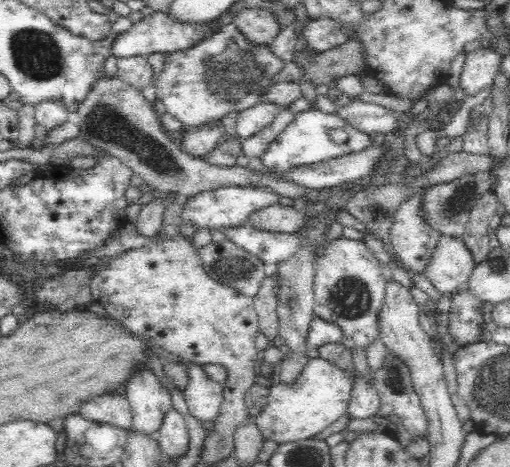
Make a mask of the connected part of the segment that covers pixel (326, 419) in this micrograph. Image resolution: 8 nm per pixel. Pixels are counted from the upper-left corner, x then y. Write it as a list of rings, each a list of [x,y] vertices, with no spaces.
[[[311,358],[303,368],[296,389],[291,392],[287,387],[272,385],[268,402],[255,418],[264,439],[281,443],[309,439],[311,436],[329,428],[335,420],[348,412],[354,390],[355,372],[339,368],[329,360]]]

